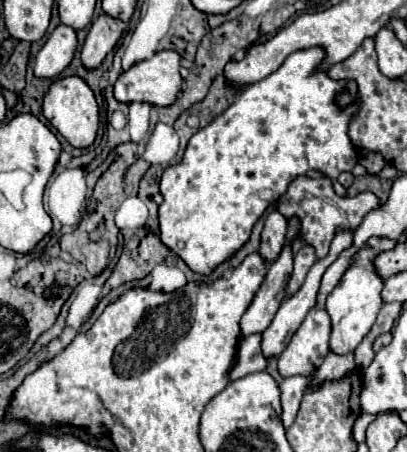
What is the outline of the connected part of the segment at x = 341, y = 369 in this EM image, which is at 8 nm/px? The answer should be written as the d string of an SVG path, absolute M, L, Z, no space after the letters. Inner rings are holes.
M329 352L325 362L319 366L315 378L311 380L313 386L325 382L325 380L335 380L335 378L343 378L347 376L349 372L355 370L355 358L353 358L353 352L345 354L345 356L337 356L335 352Z

